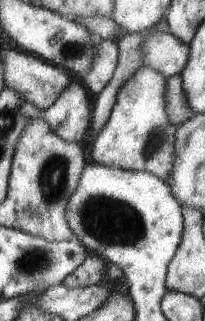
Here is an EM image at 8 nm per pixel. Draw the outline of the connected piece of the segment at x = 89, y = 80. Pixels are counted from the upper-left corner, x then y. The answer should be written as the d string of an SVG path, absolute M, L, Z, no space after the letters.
M99 41L96 50L93 68L84 77L80 77L80 82L93 97L100 95L111 82L119 60L119 49L114 41Z

